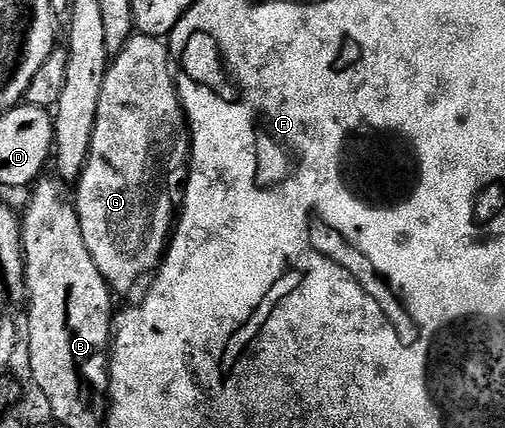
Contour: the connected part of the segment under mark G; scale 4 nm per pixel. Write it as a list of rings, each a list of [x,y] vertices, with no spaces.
[[[134,34],[126,42],[121,52],[111,57],[108,65],[108,73],[102,82],[102,98],[98,98],[98,118],[94,122],[94,134],[90,142],[88,161],[82,170],[80,179],[74,184],[74,203],[78,222],[82,226],[82,238],[86,238],[86,250],[90,250],[90,258],[94,258],[94,266],[102,274],[102,278],[108,283],[113,293],[128,292],[140,279],[151,277],[159,268],[162,253],[172,235],[172,230],[178,215],[178,193],[183,189],[188,170],[188,158],[190,155],[190,133],[188,130],[188,118],[184,115],[184,107],[180,96],[176,93],[176,77],[174,64],[170,59],[170,48],[163,39],[155,36],[141,36]]]

